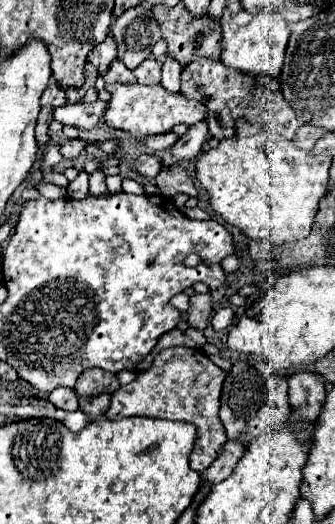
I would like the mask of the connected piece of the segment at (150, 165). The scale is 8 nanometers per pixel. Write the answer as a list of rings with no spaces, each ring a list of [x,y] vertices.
[[[141,154],[135,162],[135,170],[141,174],[141,176],[149,176],[149,178],[155,178],[159,172],[161,172],[161,160],[155,158],[155,156],[147,156],[147,154]]]

